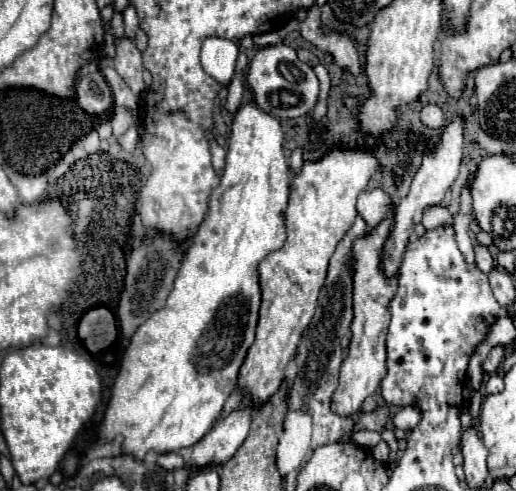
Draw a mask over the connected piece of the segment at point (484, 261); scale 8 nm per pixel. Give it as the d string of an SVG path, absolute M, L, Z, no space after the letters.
M476 245L476 265L482 273L490 273L490 269L494 267L494 259L488 251L488 247L484 245Z

